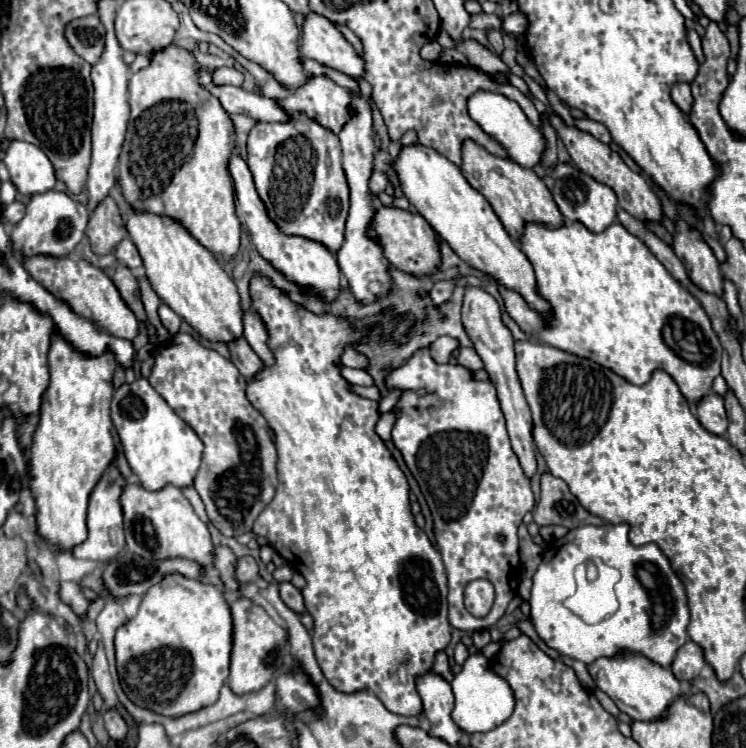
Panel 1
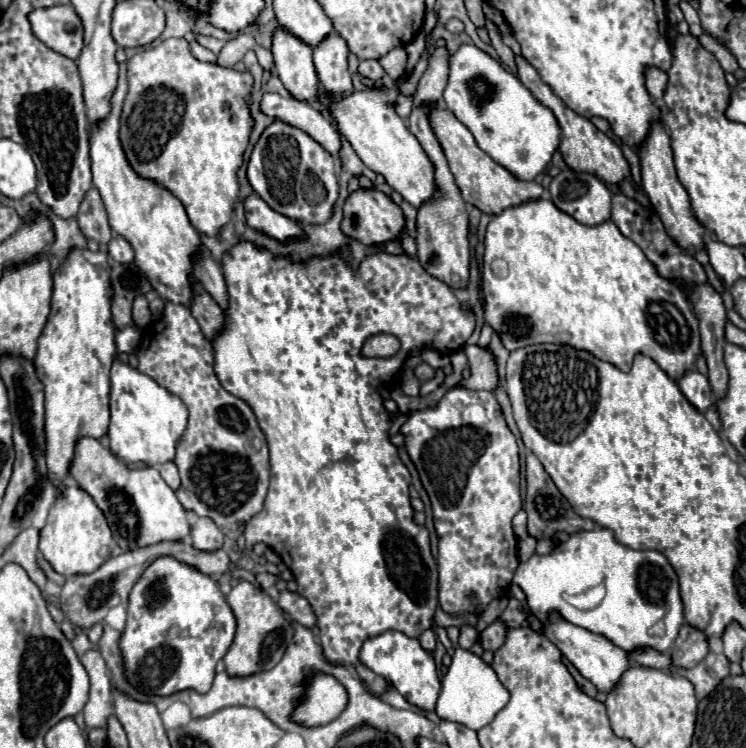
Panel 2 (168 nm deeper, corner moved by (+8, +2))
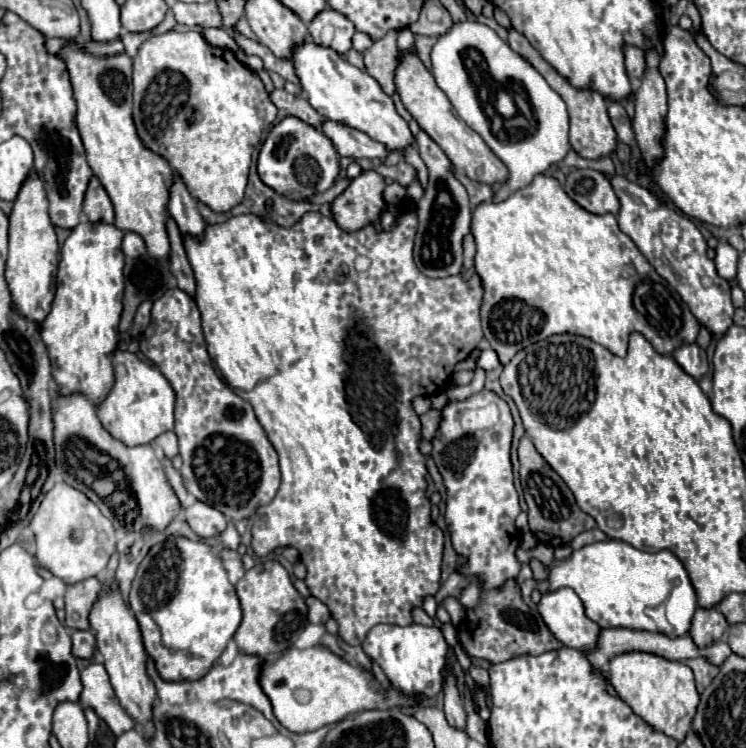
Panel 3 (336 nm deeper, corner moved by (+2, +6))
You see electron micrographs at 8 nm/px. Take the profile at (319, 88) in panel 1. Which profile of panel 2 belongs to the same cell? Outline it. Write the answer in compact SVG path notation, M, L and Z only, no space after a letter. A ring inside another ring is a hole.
M278 26L270 46L274 68L288 92L302 102L314 104L318 98L318 76L312 64L312 48Z

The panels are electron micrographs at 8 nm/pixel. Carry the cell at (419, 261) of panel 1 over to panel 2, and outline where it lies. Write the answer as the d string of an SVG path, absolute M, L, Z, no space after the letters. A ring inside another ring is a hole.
M358 188L356 192L352 192L346 202L344 202L344 208L342 208L344 216L342 216L342 222L340 222L340 230L362 242L362 244L382 244L382 242L388 242L392 238L400 238L400 232L404 228L404 214L402 210L380 190L376 188Z

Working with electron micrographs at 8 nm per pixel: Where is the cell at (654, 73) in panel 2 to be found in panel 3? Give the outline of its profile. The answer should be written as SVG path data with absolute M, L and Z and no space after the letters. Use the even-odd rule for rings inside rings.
M626 46L624 56L626 56L626 70L628 70L628 76L632 80L632 86L638 88L638 84L642 80L642 72L646 72L646 54L640 48Z

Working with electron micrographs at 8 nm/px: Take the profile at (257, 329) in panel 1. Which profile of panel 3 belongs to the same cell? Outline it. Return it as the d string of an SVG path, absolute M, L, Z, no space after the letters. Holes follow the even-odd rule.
M176 176L176 182L170 188L170 204L168 204L170 216L174 218L174 222L178 224L180 232L184 236L194 236L194 238L202 240L202 236L206 232L206 222L202 220L196 206L198 206L196 200L188 194L186 186Z

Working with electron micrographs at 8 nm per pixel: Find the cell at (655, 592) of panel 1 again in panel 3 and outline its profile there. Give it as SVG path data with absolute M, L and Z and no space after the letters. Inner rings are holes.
M604 540L604 542L586 544L580 550L574 550L572 556L566 560L552 560L552 564L546 568L548 568L548 590L556 592L556 588L564 588L564 586L572 588L578 594L578 598L582 600L582 604L586 608L586 616L592 622L596 622L600 628L630 628L630 630L654 632L656 624L652 618L646 616L646 608L656 608L660 602L664 602L668 598L666 606L664 606L668 622L674 626L676 636L688 634L690 618L694 616L694 610L696 610L696 594L690 584L688 572L684 570L682 562L670 550L644 552L622 540Z

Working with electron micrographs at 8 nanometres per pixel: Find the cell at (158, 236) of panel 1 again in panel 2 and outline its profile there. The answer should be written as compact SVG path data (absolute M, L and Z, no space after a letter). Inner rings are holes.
M128 82L122 96L116 90L112 92L110 114L104 120L88 126L92 182L106 206L110 228L132 244L136 252L136 266L148 276L160 298L190 306L192 296L188 296L188 272L192 272L192 254L200 246L200 234L190 224L182 202L172 196L170 190L150 178L140 178L130 166L120 142L120 112L126 92Z

